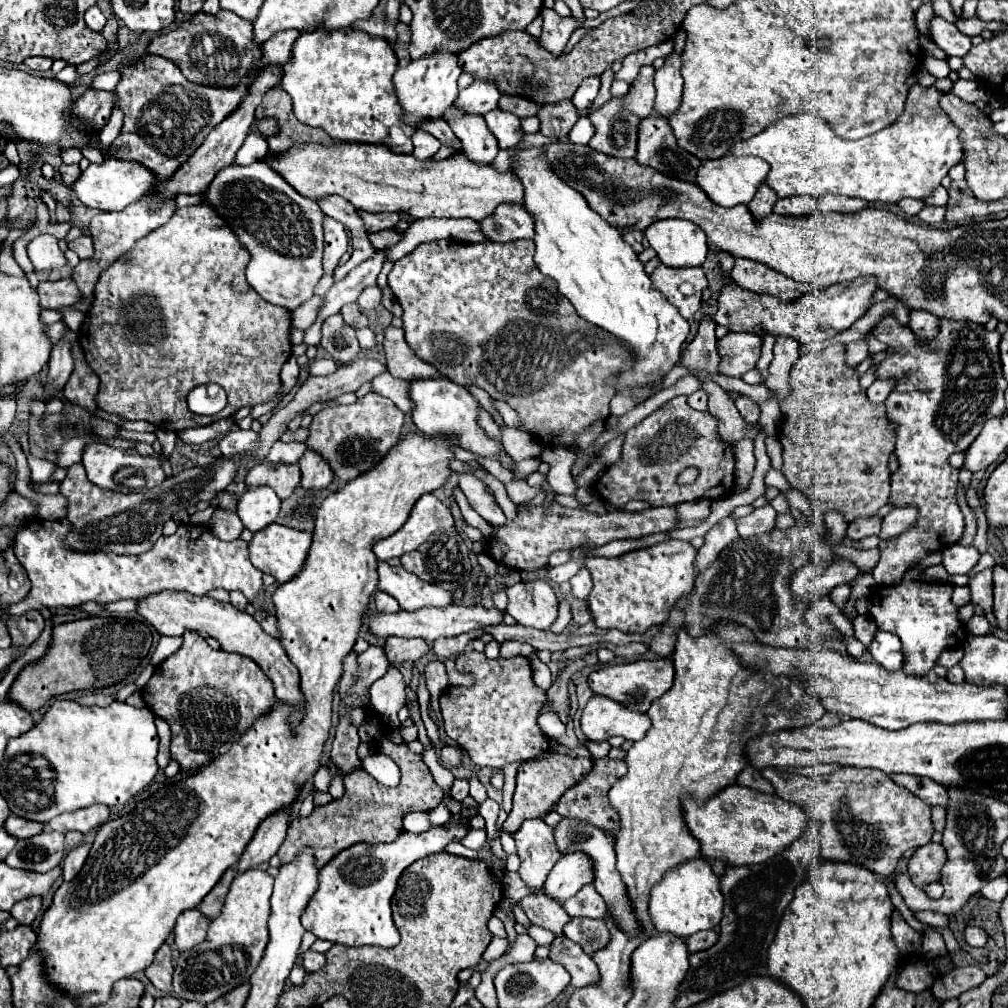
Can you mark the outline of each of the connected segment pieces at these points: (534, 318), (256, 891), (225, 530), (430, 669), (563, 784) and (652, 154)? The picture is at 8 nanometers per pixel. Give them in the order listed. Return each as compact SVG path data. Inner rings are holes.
M517 240L517 242L509 242L509 246L497 246L495 242L475 242L475 244L467 244L467 242L427 242L417 246L411 254L407 254L405 258L397 260L393 270L389 272L389 288L393 290L393 294L397 296L397 300L403 306L403 330L405 330L405 340L409 344L409 348L419 356L425 358L429 364L433 364L443 376L447 376L449 380L465 386L465 384L475 384L479 388L483 388L491 398L497 400L505 400L523 420L523 430L527 430L533 436L539 436L543 440L547 440L549 436L553 436L553 442L557 446L569 446L573 450L579 448L589 448L591 442L605 430L605 420L609 418L609 402L615 396L613 386L607 384L607 378L613 374L621 374L625 370L629 370L633 366L633 352L613 334L599 330L597 326L593 326L591 322L585 322L583 318L579 318L573 310L573 306L569 304L569 300L565 296L561 296L557 292L557 284L551 278L545 278L545 274L541 274L535 266L535 262L531 260L531 250L533 250L533 242L531 240Z
M249 868L243 874L237 874L229 894L225 896L225 904L221 910L221 916L213 918L209 924L207 938L193 946L193 950L181 952L175 974L173 974L173 994L177 998L209 1004L235 986L249 980L249 976L255 972L259 960L265 952L265 942L269 940L267 934L267 918L271 914L269 910L269 898L273 892L273 878L259 868Z
M215 508L215 512L213 512L213 516L211 516L211 520L209 520L207 526L221 540L237 540L241 536L243 528L245 528L237 514L225 512L221 508Z
M435 660L435 662L429 662L425 666L425 682L427 682L427 690L431 696L439 696L449 684L447 684L447 674L445 674L445 666L443 662Z
M547 754L541 760L529 760L519 766L517 772L517 788L513 794L513 808L531 808L531 818L543 818L547 812L553 810L553 806L559 802L559 798L575 786L591 768L589 758L573 758L563 754Z
M647 116L639 122L635 160L641 166L655 168L665 176L685 182L695 182L701 164L699 158L675 142L669 122L657 116Z

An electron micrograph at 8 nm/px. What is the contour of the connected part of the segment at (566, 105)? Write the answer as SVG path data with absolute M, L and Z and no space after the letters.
M559 102L557 106L543 106L537 116L541 120L541 132L545 136L559 136L559 138L567 138L571 126L579 118L573 102Z

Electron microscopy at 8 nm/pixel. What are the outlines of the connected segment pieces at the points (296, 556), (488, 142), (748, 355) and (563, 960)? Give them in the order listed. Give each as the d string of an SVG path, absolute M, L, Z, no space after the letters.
M271 524L265 530L253 534L253 540L249 542L249 558L255 568L261 568L265 574L271 574L279 584L283 584L299 574L301 566L307 560L311 542L313 542L311 532L297 532L297 530L285 528L281 524Z
M449 106L449 112L445 112L449 118L449 126L457 134L463 146L463 154L477 166L487 166L497 156L497 140L493 134L489 134L489 128L481 116L471 114L457 114L455 106Z
M729 332L719 340L721 374L741 378L747 370L755 368L761 356L761 338L749 332Z
M557 936L551 944L551 960L563 964L571 974L571 986L583 988L599 982L599 968L593 962L591 956L585 956L581 946L577 946L573 940L565 936Z

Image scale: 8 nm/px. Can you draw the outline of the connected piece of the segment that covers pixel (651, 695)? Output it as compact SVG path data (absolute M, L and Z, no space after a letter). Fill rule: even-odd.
M659 658L659 660L637 660L631 664L605 666L589 674L589 686L599 696L607 696L623 706L629 706L639 712L647 712L651 702L661 698L673 686L673 660Z

